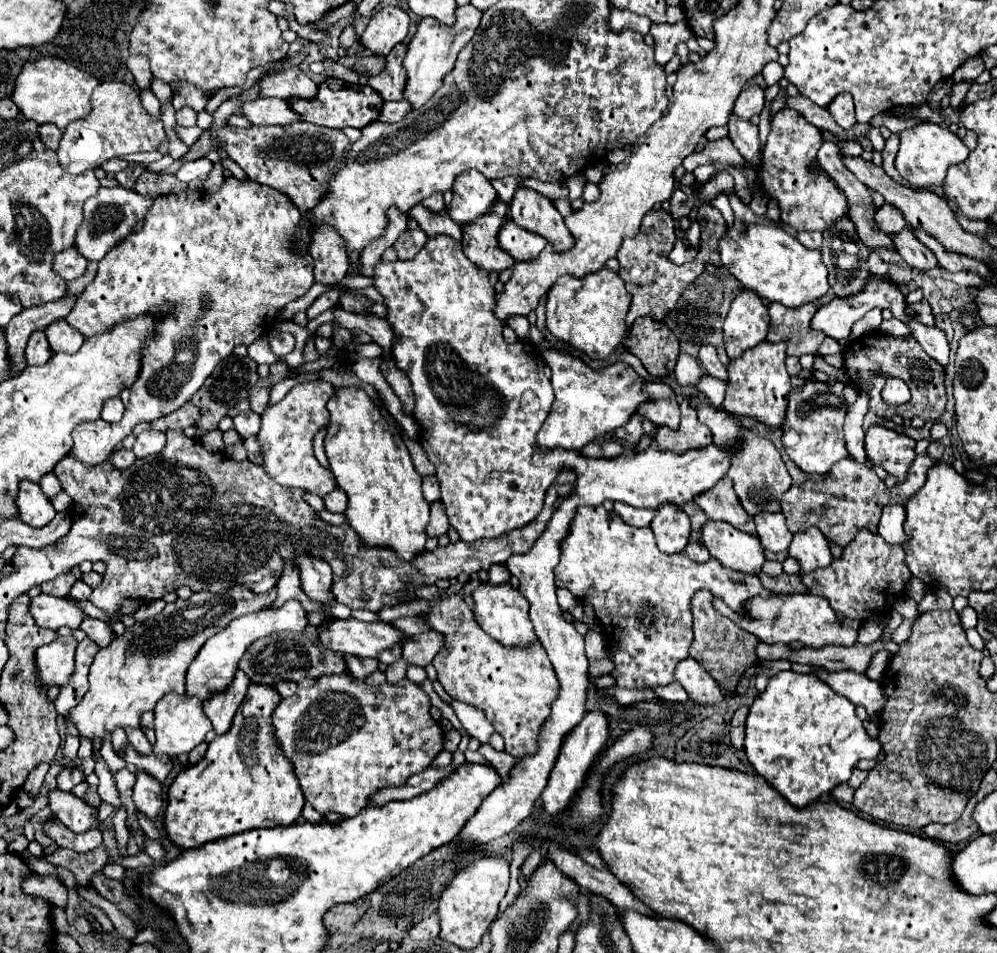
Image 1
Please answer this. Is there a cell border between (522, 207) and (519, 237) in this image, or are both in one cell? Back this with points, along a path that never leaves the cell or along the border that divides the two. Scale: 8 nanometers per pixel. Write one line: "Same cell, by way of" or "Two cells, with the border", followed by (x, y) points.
Two cells, with the border (508, 215), (512, 216), (512, 219), (518, 225), (524, 227), (524, 229), (544, 237), (548, 241), (548, 245)

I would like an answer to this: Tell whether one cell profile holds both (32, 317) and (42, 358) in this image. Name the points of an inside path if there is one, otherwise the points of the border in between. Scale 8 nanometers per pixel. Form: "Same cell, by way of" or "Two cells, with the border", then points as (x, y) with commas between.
Two cells, with the border (27, 364), (25, 360), (25, 350), (28, 346), (29, 338), (32, 336), (32, 333), (35, 333), (36, 331), (44, 332)

